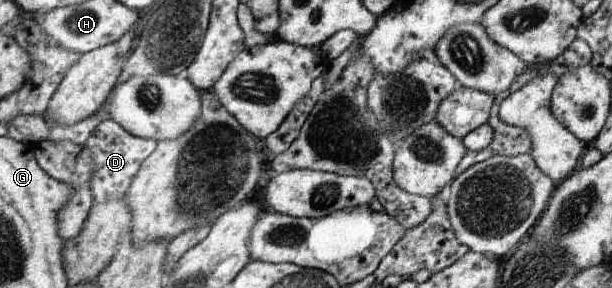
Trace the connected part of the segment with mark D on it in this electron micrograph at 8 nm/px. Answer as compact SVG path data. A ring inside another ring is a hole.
M111 118L101 121L85 143L95 152L95 156L91 159L93 162L92 188L97 205L123 198L138 176L143 163L152 152L155 152L158 145L155 140L127 132L123 126Z

